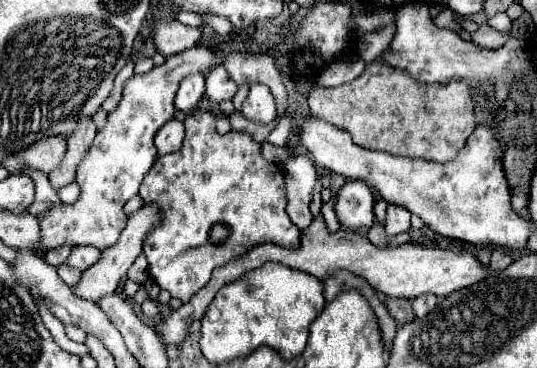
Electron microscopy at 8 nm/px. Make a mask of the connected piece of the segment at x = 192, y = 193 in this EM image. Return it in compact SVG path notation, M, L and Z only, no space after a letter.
M194 111L184 119L186 137L182 149L156 159L140 185L144 203L156 203L162 211L162 225L154 229L144 241L144 255L148 257L148 271L160 289L168 291L180 301L190 301L208 281L216 267L246 253L258 243L274 243L286 249L298 249L300 229L286 213L284 173L276 163L268 163L260 155L260 143L248 133L230 131L218 135L216 117L208 111Z

